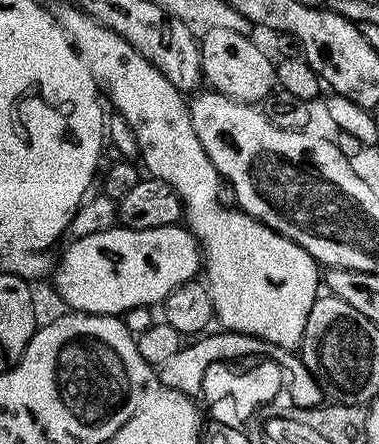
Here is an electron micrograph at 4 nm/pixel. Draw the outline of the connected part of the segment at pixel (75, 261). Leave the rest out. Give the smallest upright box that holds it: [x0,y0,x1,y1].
[54,227,202,317]

